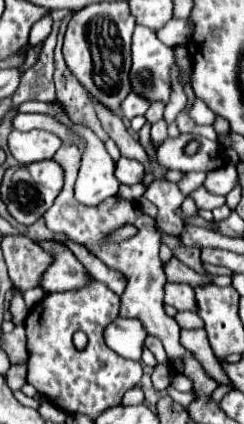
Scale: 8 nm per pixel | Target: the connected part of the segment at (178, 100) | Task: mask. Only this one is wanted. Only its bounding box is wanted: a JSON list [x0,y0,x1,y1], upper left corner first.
[164,67,186,125]

